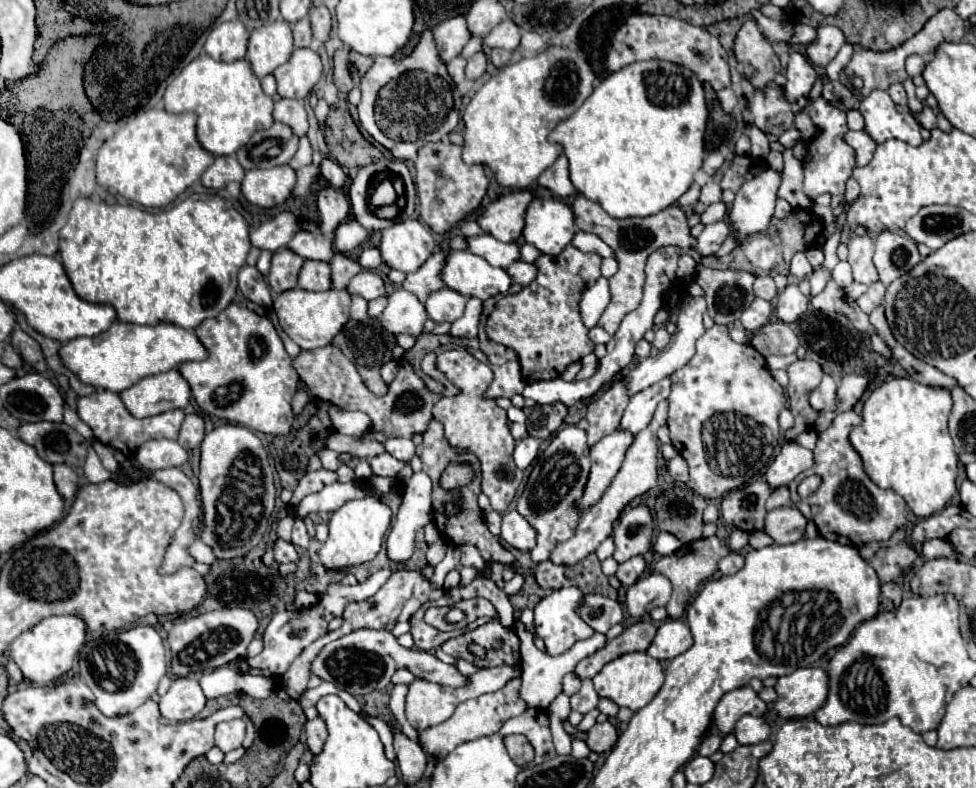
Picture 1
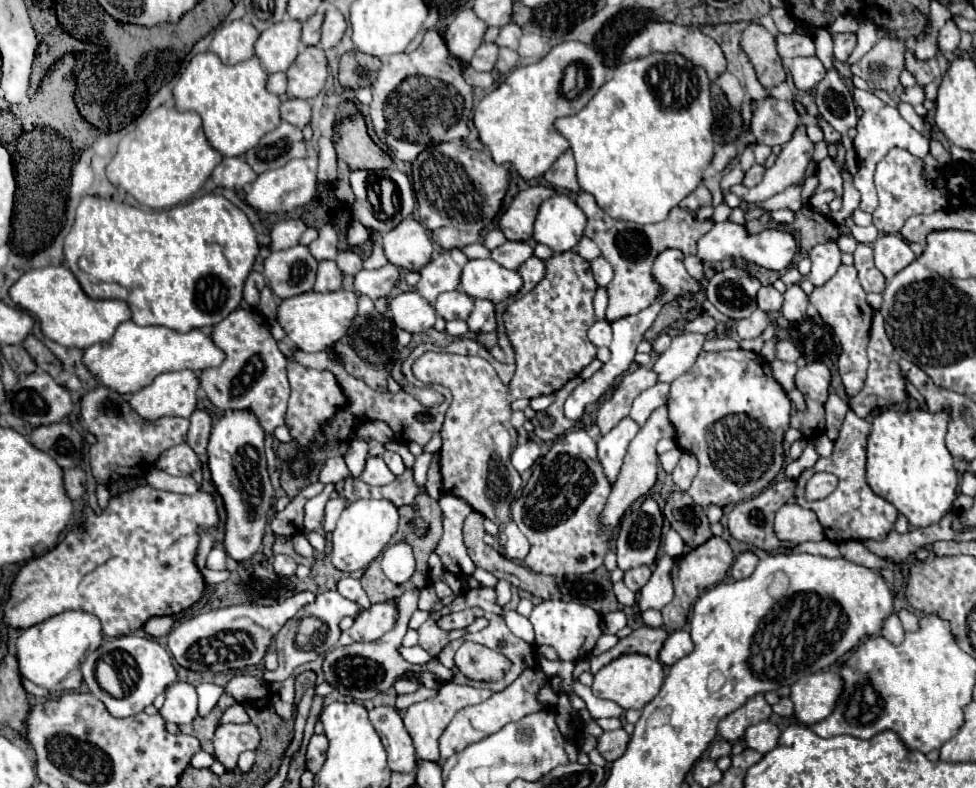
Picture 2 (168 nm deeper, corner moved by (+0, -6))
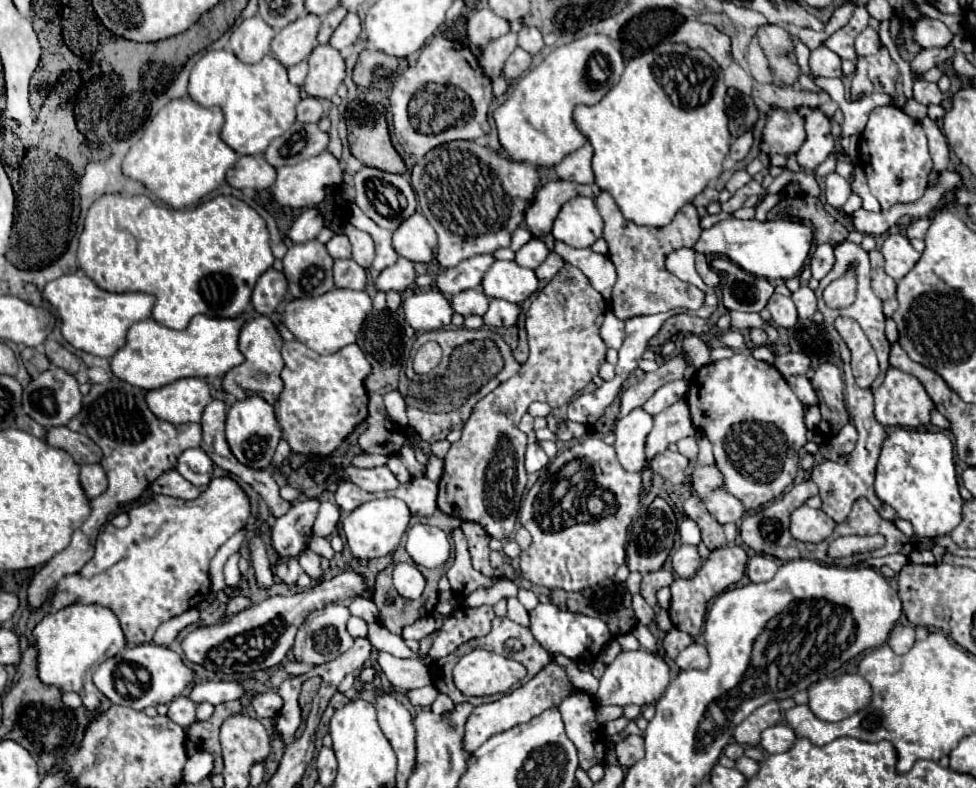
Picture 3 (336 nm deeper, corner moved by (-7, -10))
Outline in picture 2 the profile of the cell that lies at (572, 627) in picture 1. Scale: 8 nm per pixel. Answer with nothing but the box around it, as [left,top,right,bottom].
[530,600,602,660]

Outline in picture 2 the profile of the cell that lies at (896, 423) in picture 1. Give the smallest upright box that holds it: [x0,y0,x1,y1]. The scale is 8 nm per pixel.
[866,408,959,528]

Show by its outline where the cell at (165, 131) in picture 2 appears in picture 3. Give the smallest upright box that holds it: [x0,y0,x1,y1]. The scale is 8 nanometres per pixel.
[123,98,237,208]

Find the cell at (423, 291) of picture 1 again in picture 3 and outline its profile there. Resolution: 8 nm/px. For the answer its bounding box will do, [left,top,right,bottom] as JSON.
[435,254,493,296]

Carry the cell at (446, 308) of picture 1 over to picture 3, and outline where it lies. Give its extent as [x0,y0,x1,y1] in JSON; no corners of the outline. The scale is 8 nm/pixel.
[451,288,489,318]

